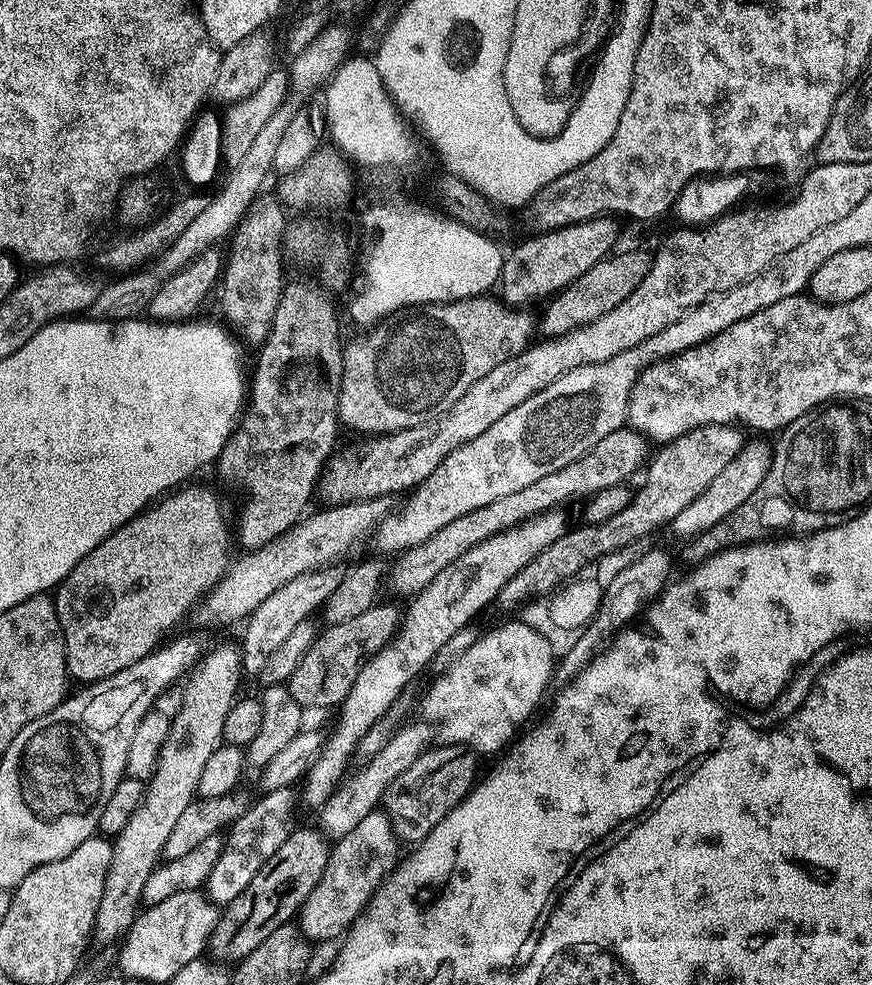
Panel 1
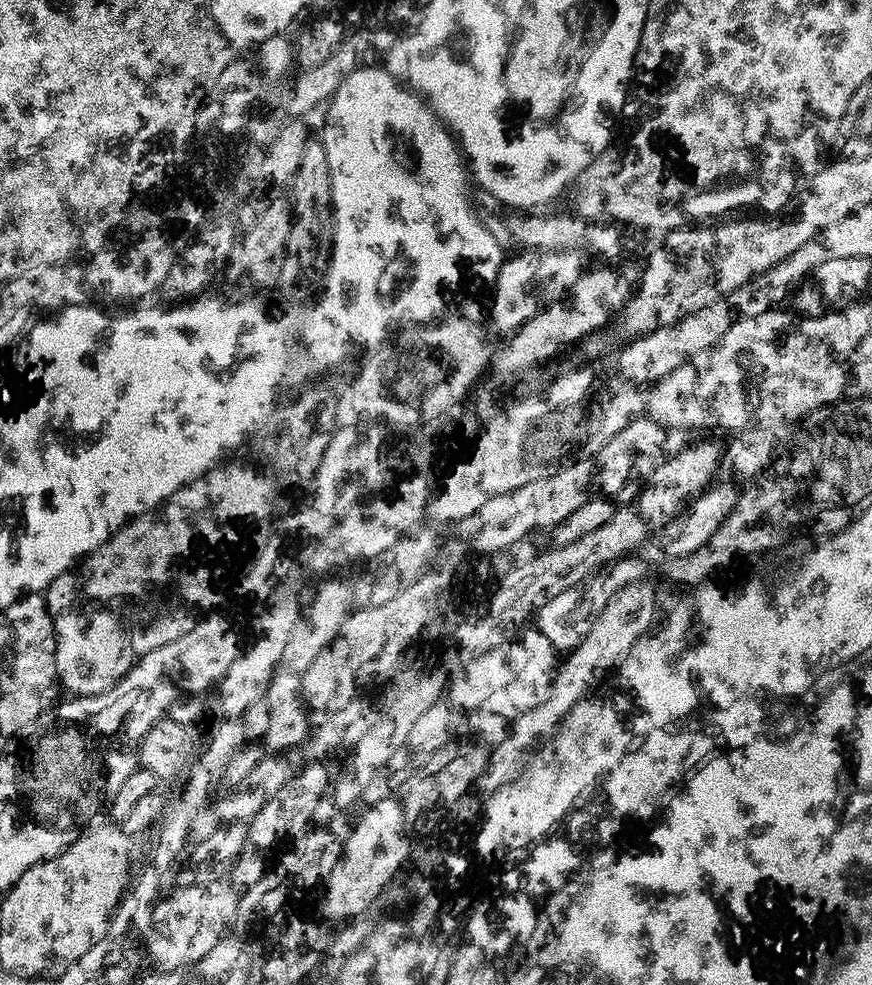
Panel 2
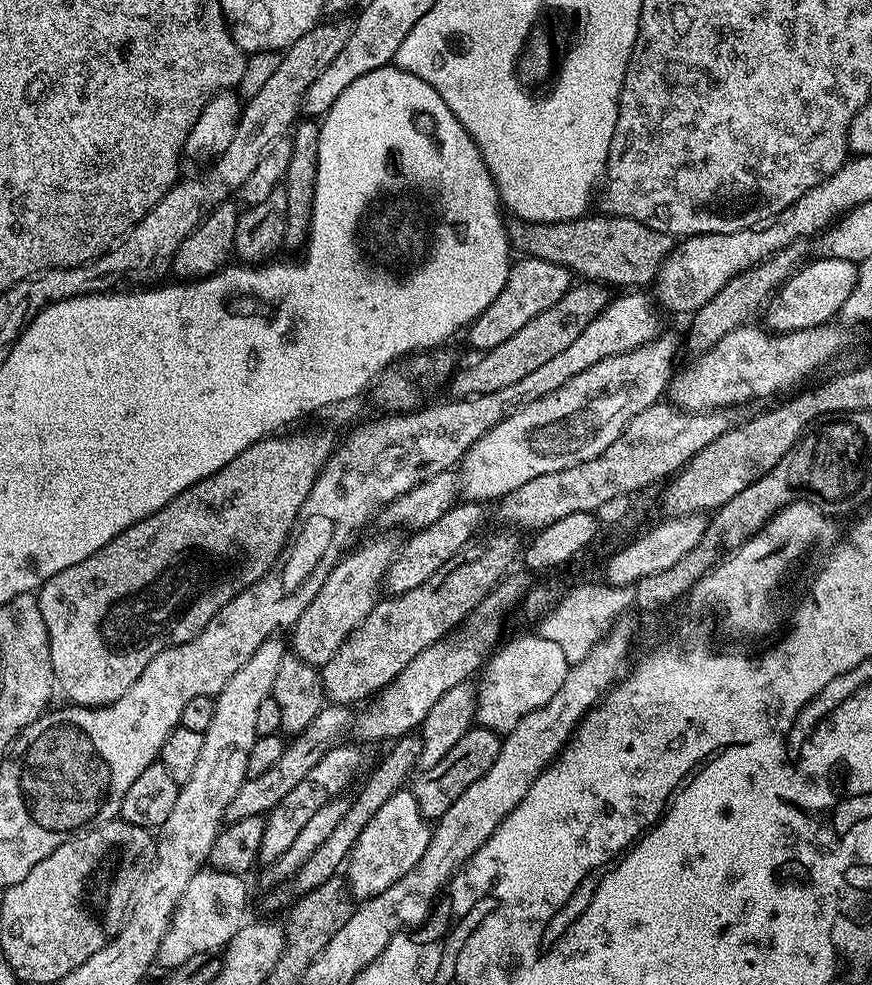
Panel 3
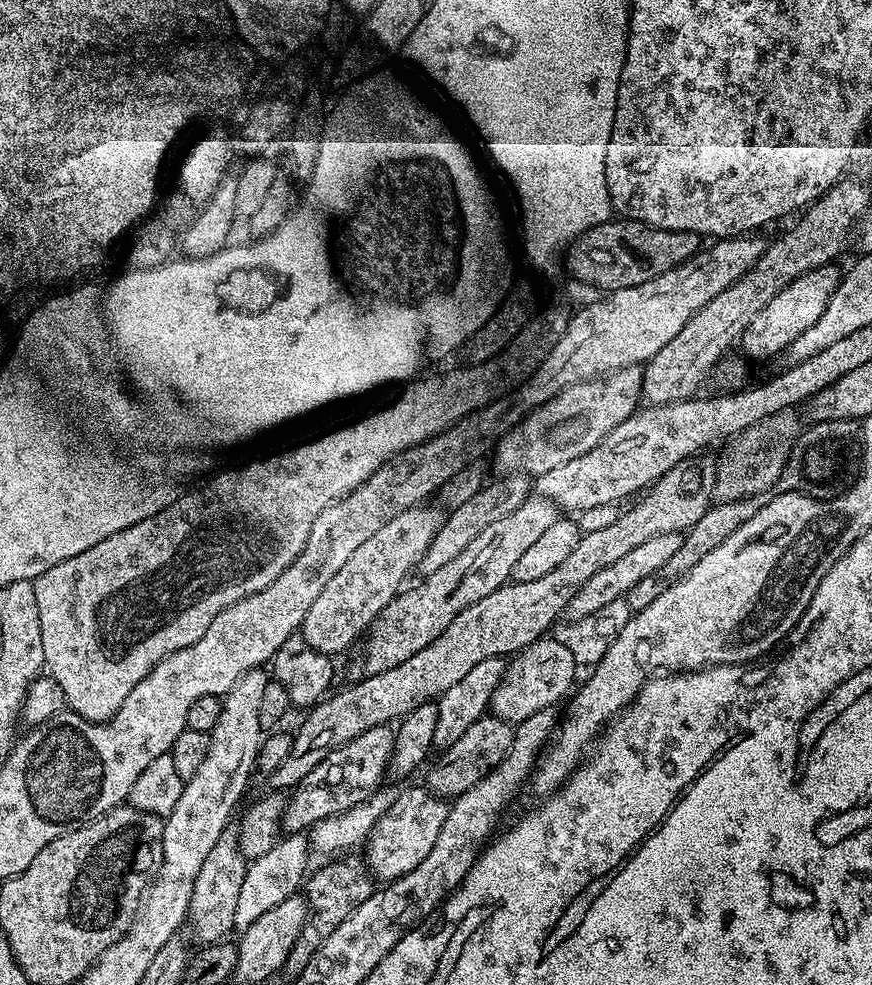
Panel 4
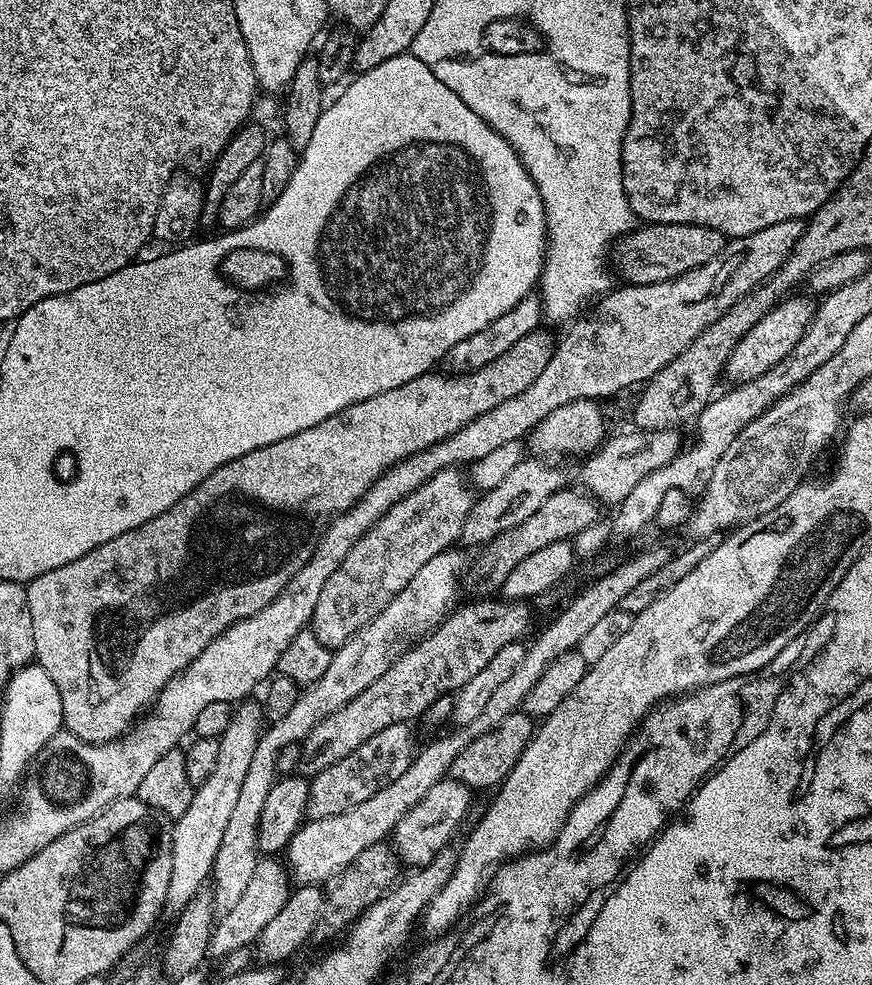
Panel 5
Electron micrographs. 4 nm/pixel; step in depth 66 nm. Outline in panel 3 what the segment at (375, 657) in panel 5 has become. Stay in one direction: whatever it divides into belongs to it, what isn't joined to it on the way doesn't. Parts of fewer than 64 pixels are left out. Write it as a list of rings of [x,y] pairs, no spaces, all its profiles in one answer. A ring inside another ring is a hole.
[[[201,870],[194,874],[194,878],[190,878],[190,886],[186,886],[180,899],[180,905],[174,910],[170,926],[162,938],[160,949],[156,954],[157,961],[161,965],[164,963],[165,969],[174,969],[196,954],[219,953],[228,945],[230,938],[234,938],[234,934],[238,934],[238,930],[246,923],[244,911],[248,908],[248,888],[240,880],[243,879],[237,873],[223,870]]]

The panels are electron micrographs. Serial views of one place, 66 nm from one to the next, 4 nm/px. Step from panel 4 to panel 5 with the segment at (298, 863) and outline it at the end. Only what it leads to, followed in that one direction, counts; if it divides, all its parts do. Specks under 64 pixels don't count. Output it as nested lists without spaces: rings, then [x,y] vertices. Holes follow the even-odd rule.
[[[263,857],[259,859],[254,868],[253,877],[249,885],[245,887],[238,902],[228,906],[220,919],[213,925],[209,953],[216,958],[226,956],[228,953],[242,947],[251,947],[266,924],[279,914],[282,906],[288,901],[290,895],[290,874],[283,864],[276,864],[275,857]]]

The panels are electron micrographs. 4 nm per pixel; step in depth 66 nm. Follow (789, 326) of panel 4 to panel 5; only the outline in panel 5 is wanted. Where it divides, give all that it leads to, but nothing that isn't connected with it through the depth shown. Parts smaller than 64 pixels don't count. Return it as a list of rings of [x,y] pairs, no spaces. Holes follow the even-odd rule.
[[[789,295],[779,304],[775,304],[763,318],[754,322],[754,326],[750,326],[750,330],[738,342],[738,346],[734,346],[722,371],[725,377],[728,375],[732,379],[733,385],[745,384],[758,378],[758,374],[766,374],[770,366],[782,362],[782,358],[786,358],[790,350],[794,350],[798,338],[802,338],[802,334],[808,329],[814,311],[813,301],[810,302],[806,297],[796,295]]]

